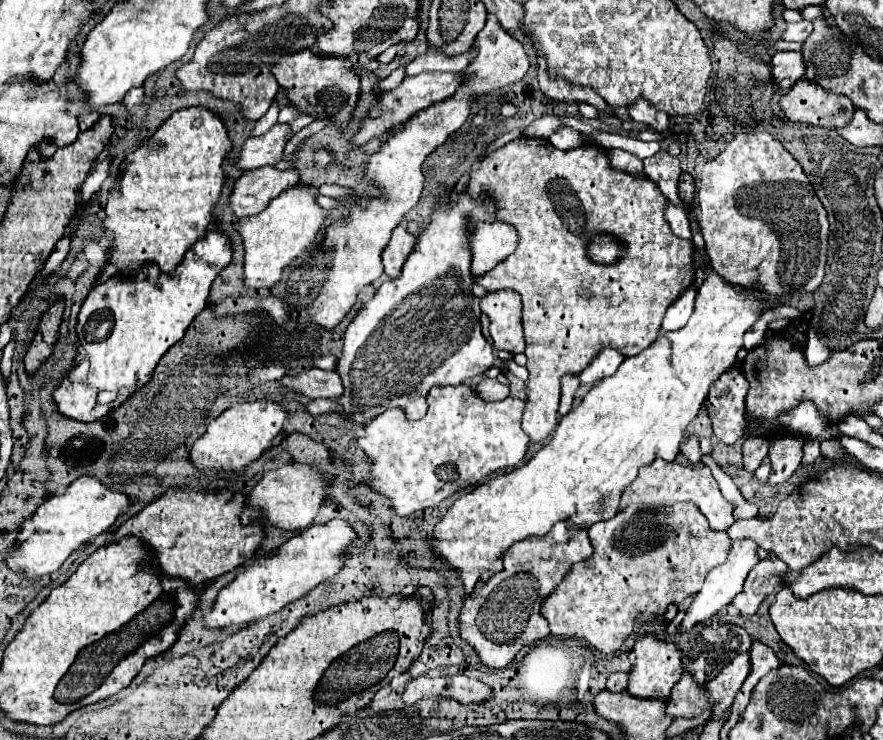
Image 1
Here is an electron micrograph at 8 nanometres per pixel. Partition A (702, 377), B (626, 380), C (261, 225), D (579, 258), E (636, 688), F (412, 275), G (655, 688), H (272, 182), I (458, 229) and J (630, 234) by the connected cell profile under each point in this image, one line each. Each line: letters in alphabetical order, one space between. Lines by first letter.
A B
C
D J
E G
F I
H

